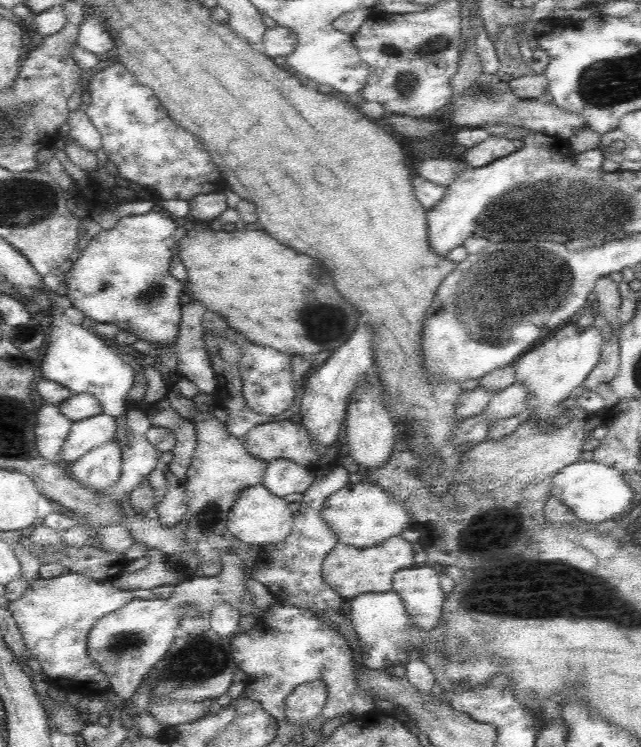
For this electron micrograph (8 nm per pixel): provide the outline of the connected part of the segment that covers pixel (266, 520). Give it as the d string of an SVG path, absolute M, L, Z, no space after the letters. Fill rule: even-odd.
M262 483L249 486L238 495L234 506L226 515L227 529L234 535L234 538L242 540L245 546L255 543L266 548L290 534L294 515L288 504L284 498L274 496Z

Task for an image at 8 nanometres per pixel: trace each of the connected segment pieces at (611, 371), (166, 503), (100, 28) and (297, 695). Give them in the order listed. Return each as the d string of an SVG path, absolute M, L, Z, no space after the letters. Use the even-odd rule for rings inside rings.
M612 334L609 341L603 344L600 360L587 376L587 380L583 385L589 392L594 392L598 384L610 383L614 376L618 374L620 364L618 340L618 335Z
M166 471L167 491L162 500L155 506L160 524L166 527L178 525L184 518L187 506L185 495L185 482L172 473Z
M85 16L77 36L77 45L97 56L111 56L115 42L106 25L95 16Z
M316 679L298 685L287 698L286 717L294 728L302 729L304 724L312 722L323 709L328 697L328 683Z

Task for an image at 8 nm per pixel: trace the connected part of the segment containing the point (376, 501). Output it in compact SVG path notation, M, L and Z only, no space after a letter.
M349 480L345 485L326 498L321 512L322 521L337 536L338 543L363 549L374 546L388 537L400 535L409 528L410 518L405 506L393 500L378 485Z

